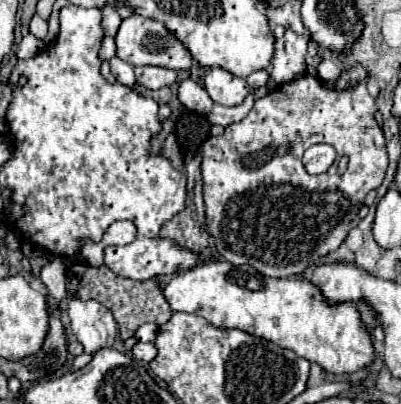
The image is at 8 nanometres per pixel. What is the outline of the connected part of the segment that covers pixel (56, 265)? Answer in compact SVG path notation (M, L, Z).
M58 259L52 261L50 265L46 265L40 273L42 283L48 287L48 303L50 305L60 305L62 299L68 297L66 291L66 271L70 269L70 261L68 259Z

